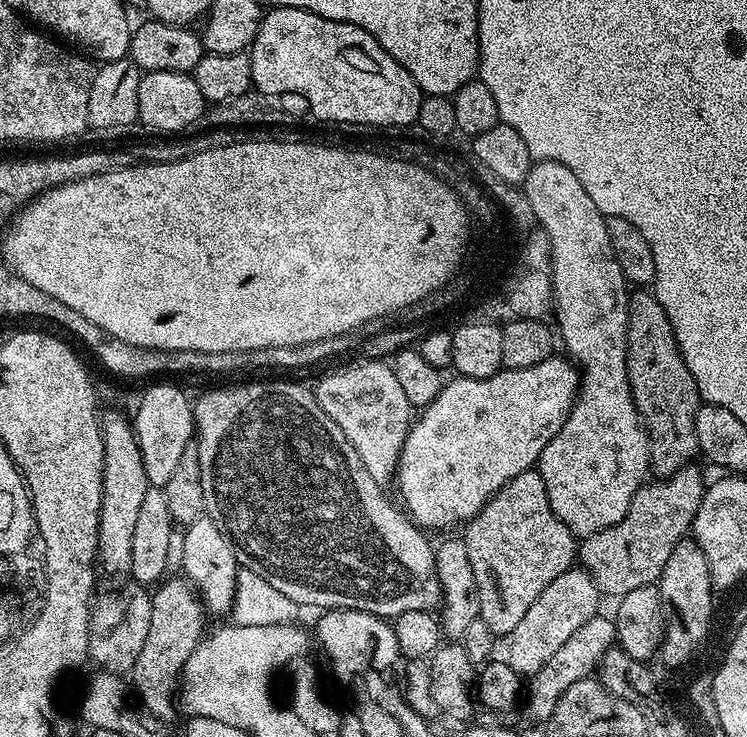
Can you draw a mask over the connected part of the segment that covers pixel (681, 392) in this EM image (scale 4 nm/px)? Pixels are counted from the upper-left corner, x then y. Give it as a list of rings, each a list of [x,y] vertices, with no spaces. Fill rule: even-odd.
[[[636,290],[628,298],[628,345],[626,346],[626,370],[632,397],[636,409],[640,411],[640,419],[648,433],[648,455],[650,468],[657,477],[673,476],[680,468],[687,468],[697,459],[700,447],[698,434],[694,434],[694,418],[700,405],[700,391],[694,382],[694,374],[686,366],[680,353],[680,344],[674,334],[674,326],[670,318],[666,318],[666,310],[662,310],[662,302],[658,302],[655,291]]]

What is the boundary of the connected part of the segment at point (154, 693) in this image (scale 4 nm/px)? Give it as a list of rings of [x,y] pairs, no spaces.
[[[165,579],[155,589],[157,592],[151,593],[150,634],[146,634],[146,642],[138,654],[138,662],[134,662],[130,673],[131,687],[138,700],[140,695],[139,703],[152,718],[161,718],[160,716],[166,715],[168,707],[174,704],[173,697],[171,700],[170,697],[164,696],[164,692],[177,691],[180,676],[184,673],[186,666],[186,658],[190,658],[190,654],[200,645],[206,632],[206,627],[204,628],[206,609],[201,604],[200,597],[196,595],[195,588],[188,583],[187,579],[179,579]]]

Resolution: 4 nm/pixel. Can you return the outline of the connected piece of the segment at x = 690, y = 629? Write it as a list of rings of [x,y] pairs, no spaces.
[[[685,538],[680,541],[678,546],[674,546],[674,554],[670,554],[670,559],[662,570],[658,587],[662,594],[664,603],[664,640],[660,643],[659,659],[664,659],[669,669],[674,669],[677,661],[684,660],[691,652],[697,651],[701,647],[700,643],[704,640],[704,635],[710,631],[710,625],[714,619],[714,607],[712,608],[712,596],[714,600],[714,585],[710,566],[706,562],[706,554],[700,549],[700,545],[691,538]]]

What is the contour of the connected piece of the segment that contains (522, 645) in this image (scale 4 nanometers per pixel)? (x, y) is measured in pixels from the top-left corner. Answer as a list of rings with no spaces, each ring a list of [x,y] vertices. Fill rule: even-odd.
[[[573,566],[558,574],[558,578],[554,578],[554,582],[550,582],[550,586],[538,594],[534,606],[526,610],[522,622],[518,622],[518,626],[514,626],[514,630],[507,632],[499,641],[500,645],[494,652],[495,659],[506,662],[506,666],[510,666],[510,670],[514,670],[520,677],[530,678],[542,670],[542,666],[546,666],[558,646],[562,646],[562,642],[566,642],[566,638],[570,638],[578,626],[597,616],[601,611],[600,600],[600,587],[592,580],[592,573],[584,571],[583,567]]]

